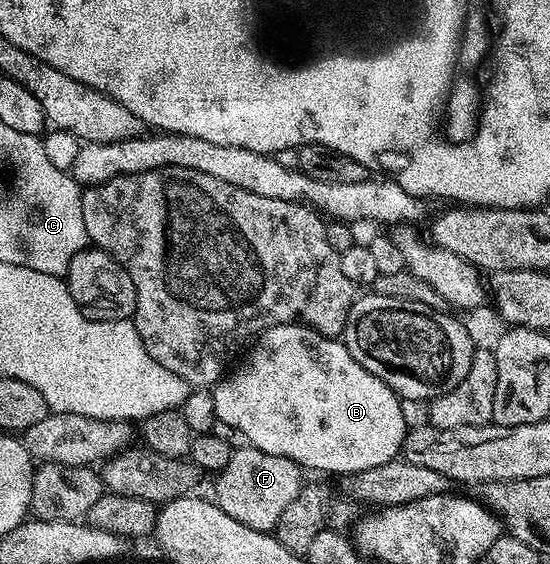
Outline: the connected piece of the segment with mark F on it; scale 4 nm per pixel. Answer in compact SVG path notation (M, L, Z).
M242 444L242 447L231 453L228 464L213 479L214 494L212 500L232 520L240 520L253 530L273 531L278 525L284 508L296 500L296 496L302 491L304 485L303 467L284 456L272 456L263 450L257 450L249 444Z

